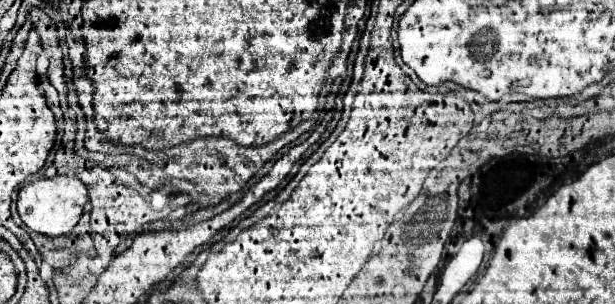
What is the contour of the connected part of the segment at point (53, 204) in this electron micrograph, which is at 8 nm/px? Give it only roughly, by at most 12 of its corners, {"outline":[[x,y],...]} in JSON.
{"outline":[[73,177],[39,179],[19,191],[27,229],[67,235],[87,203]]}

